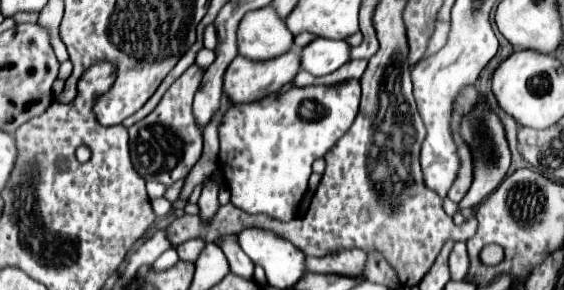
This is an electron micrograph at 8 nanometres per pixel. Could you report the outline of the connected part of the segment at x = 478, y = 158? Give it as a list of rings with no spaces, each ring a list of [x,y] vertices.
[[[479,99],[477,105],[473,105],[473,109],[469,111],[469,115],[463,115],[463,119],[459,123],[459,135],[471,149],[473,183],[471,183],[467,197],[459,203],[459,211],[453,216],[455,224],[462,224],[466,221],[461,214],[461,209],[477,207],[487,195],[491,195],[499,187],[499,183],[505,179],[505,175],[511,167],[511,151],[509,151],[509,143],[507,143],[507,137],[505,137],[505,125],[487,101]]]

